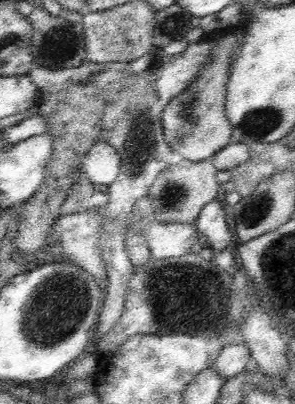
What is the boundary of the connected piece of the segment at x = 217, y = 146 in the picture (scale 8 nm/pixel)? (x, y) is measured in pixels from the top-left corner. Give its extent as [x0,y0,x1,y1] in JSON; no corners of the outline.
[161,34,249,171]

